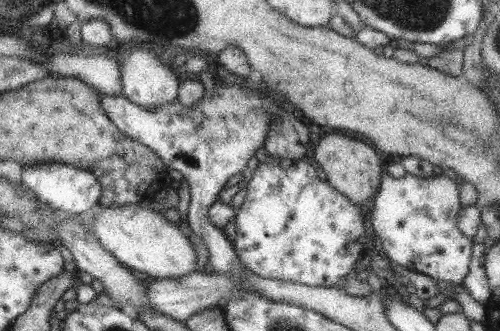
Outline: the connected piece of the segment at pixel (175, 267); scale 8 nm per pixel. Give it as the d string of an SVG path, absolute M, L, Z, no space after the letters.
M137 204L115 207L100 207L100 212L91 223L92 235L123 266L139 276L149 279L182 277L196 271L196 251L178 225L169 222L162 213L143 209Z

